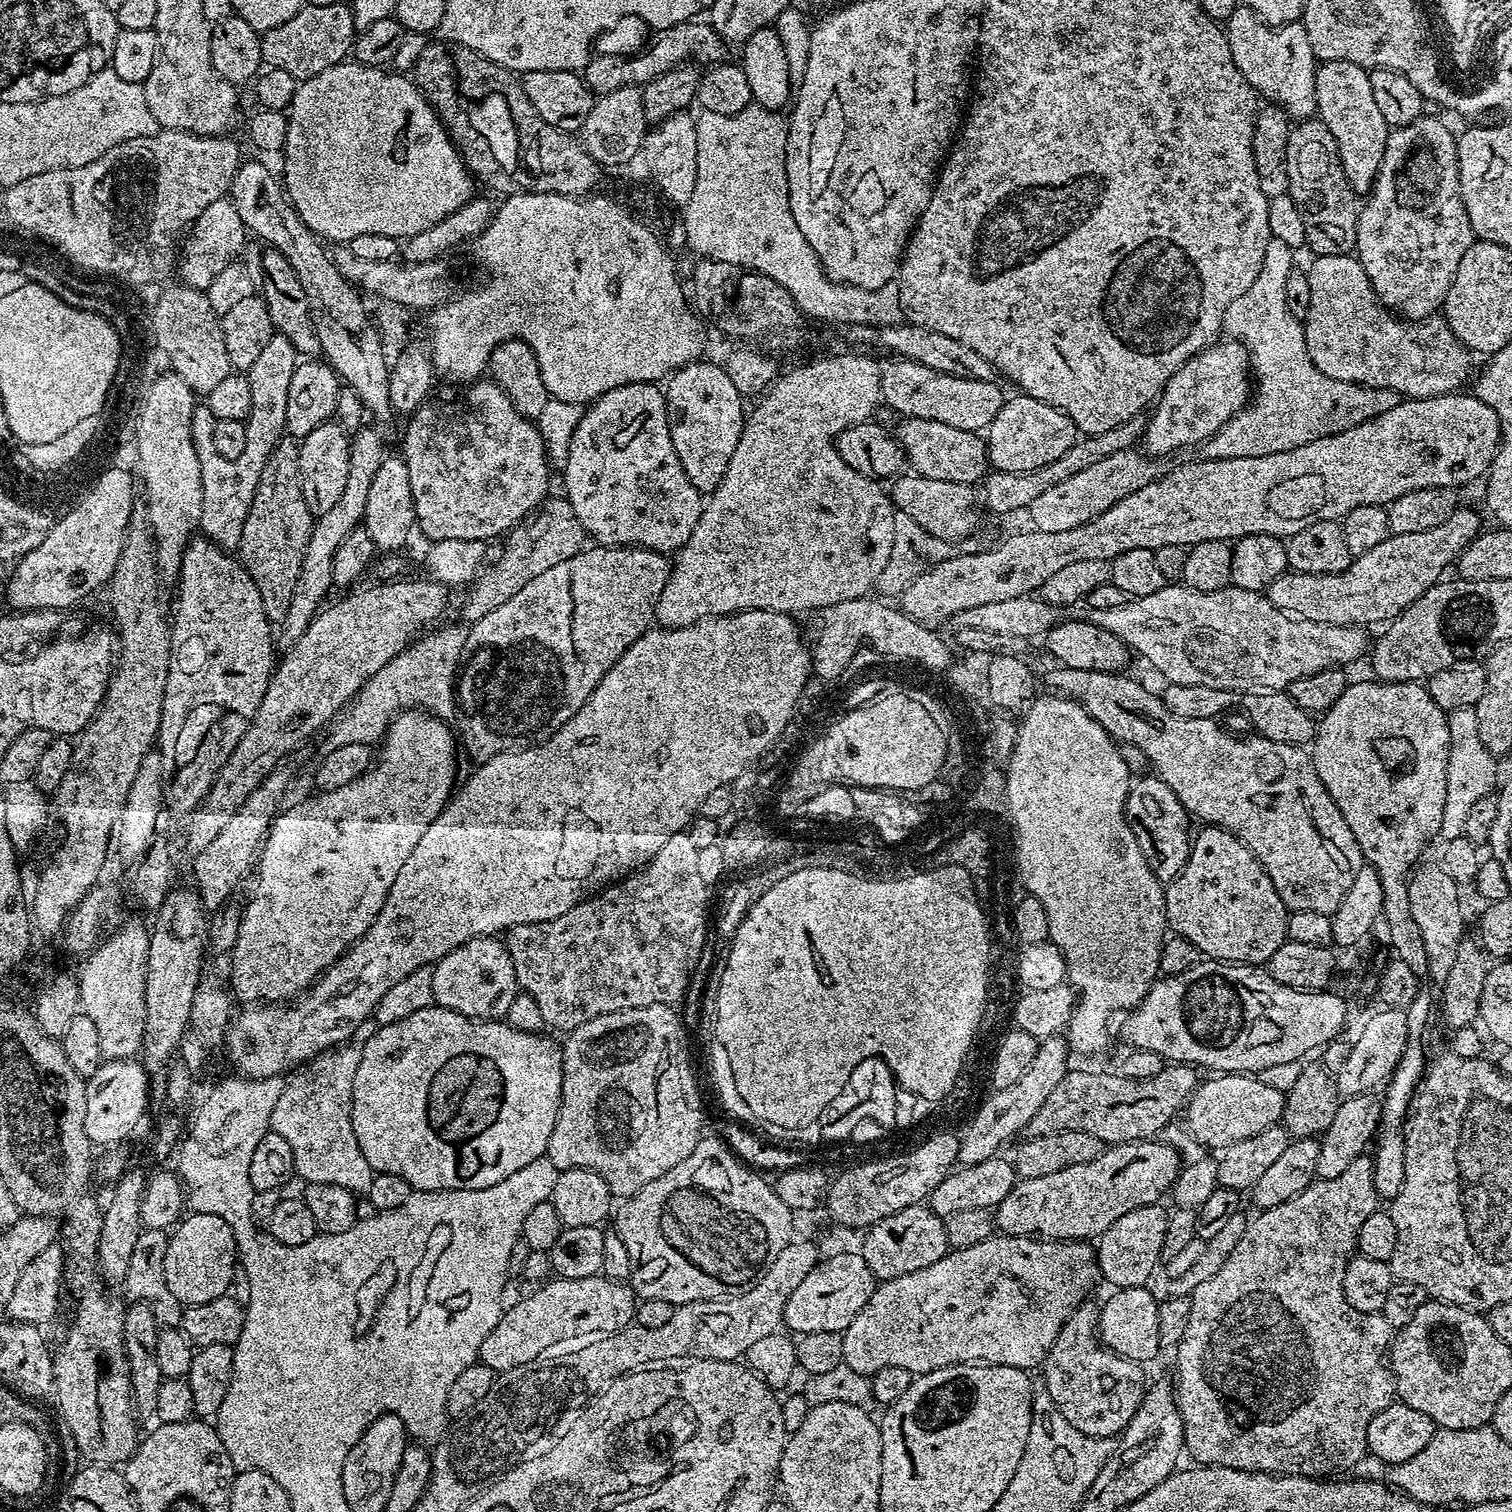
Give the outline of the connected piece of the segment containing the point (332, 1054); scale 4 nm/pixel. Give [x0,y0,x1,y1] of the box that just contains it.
[271,1046,374,1194]

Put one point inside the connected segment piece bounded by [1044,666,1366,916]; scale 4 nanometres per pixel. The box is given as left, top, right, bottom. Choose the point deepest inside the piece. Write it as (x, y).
(1267, 794)

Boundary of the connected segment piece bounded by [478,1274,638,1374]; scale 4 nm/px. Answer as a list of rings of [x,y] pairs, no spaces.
[[[603,1274],[569,1280],[549,1279],[542,1284],[538,1294],[532,1295],[525,1301],[517,1299],[513,1308],[505,1307],[501,1311],[498,1326],[494,1326],[494,1330],[486,1334],[486,1342],[482,1342],[479,1363],[490,1366],[493,1372],[499,1374],[506,1370],[514,1370],[514,1366],[522,1366],[538,1358],[542,1350],[547,1350],[549,1346],[562,1342],[562,1338],[578,1338],[579,1336],[591,1338],[610,1332],[620,1332],[633,1323],[637,1303],[638,1297],[627,1283],[610,1280]]]

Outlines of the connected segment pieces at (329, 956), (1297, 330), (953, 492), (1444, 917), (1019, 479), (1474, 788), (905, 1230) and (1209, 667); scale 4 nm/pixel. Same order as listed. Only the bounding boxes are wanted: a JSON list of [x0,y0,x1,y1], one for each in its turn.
[[230,710,458,1002],[1202,239,1402,460],[888,473,978,542],[1407,863,1466,984],[982,415,1145,516],[1439,708,1498,842],[858,1203,950,1282],[950,582,1370,692]]

